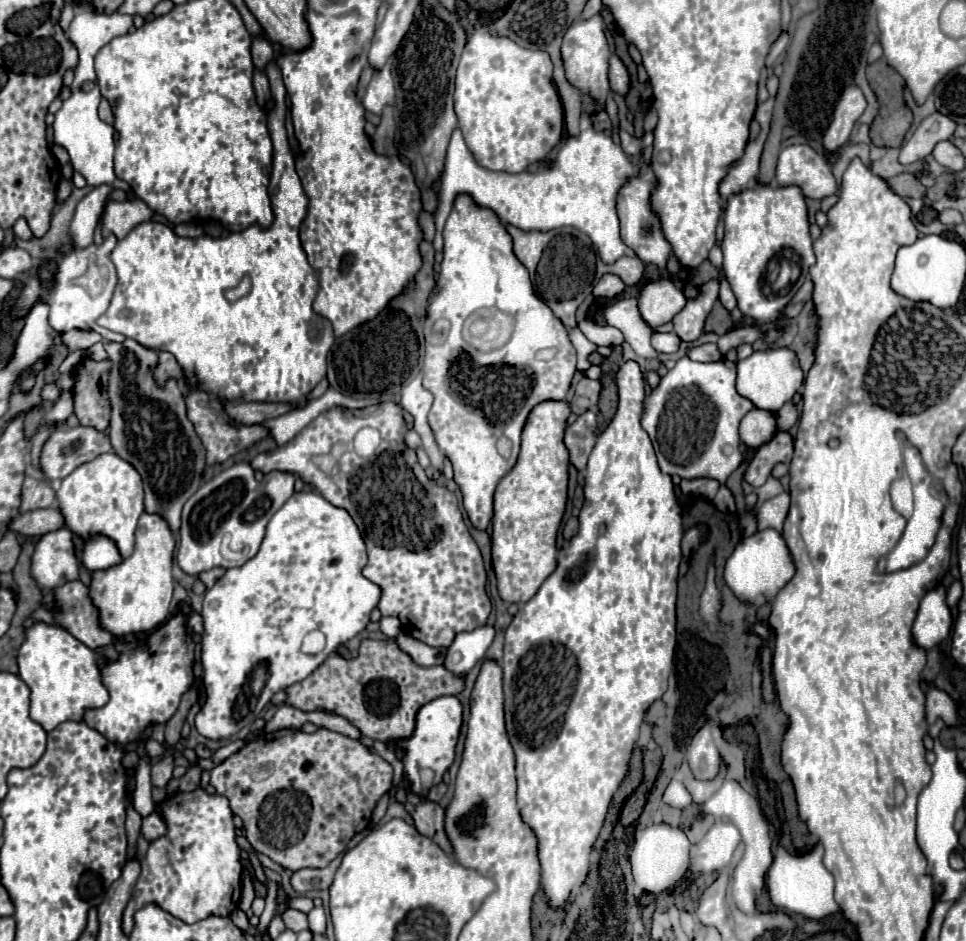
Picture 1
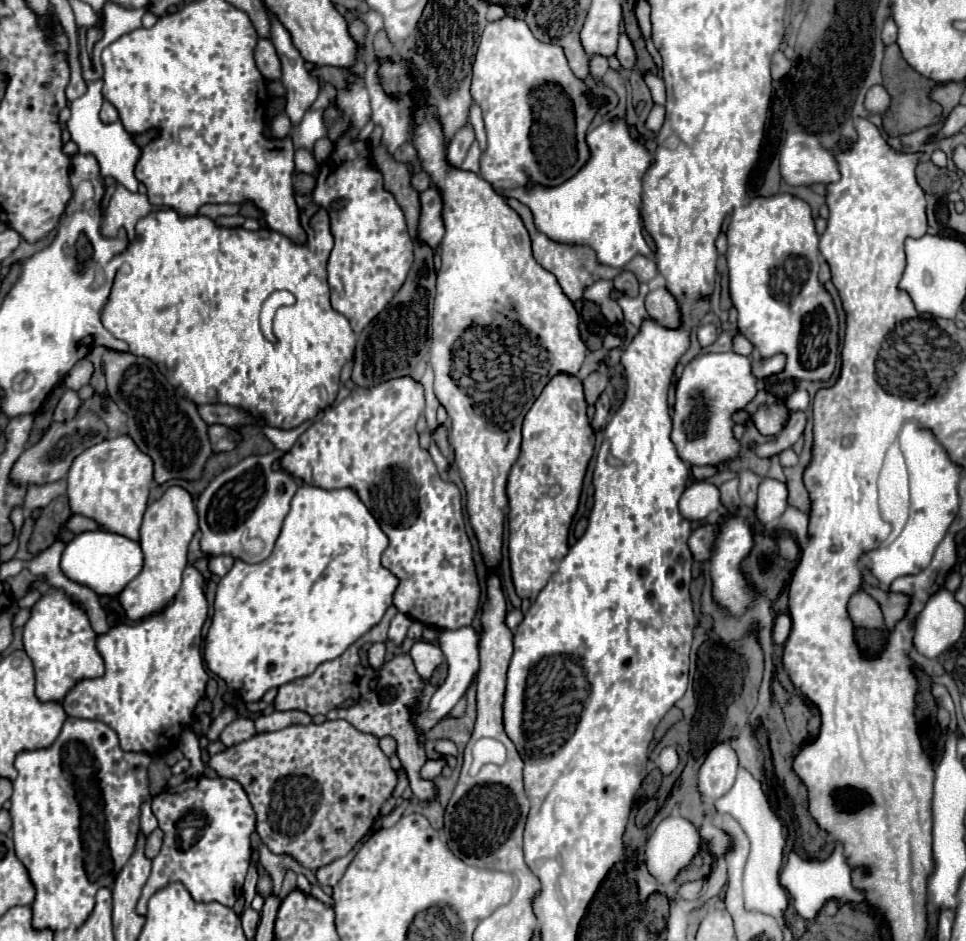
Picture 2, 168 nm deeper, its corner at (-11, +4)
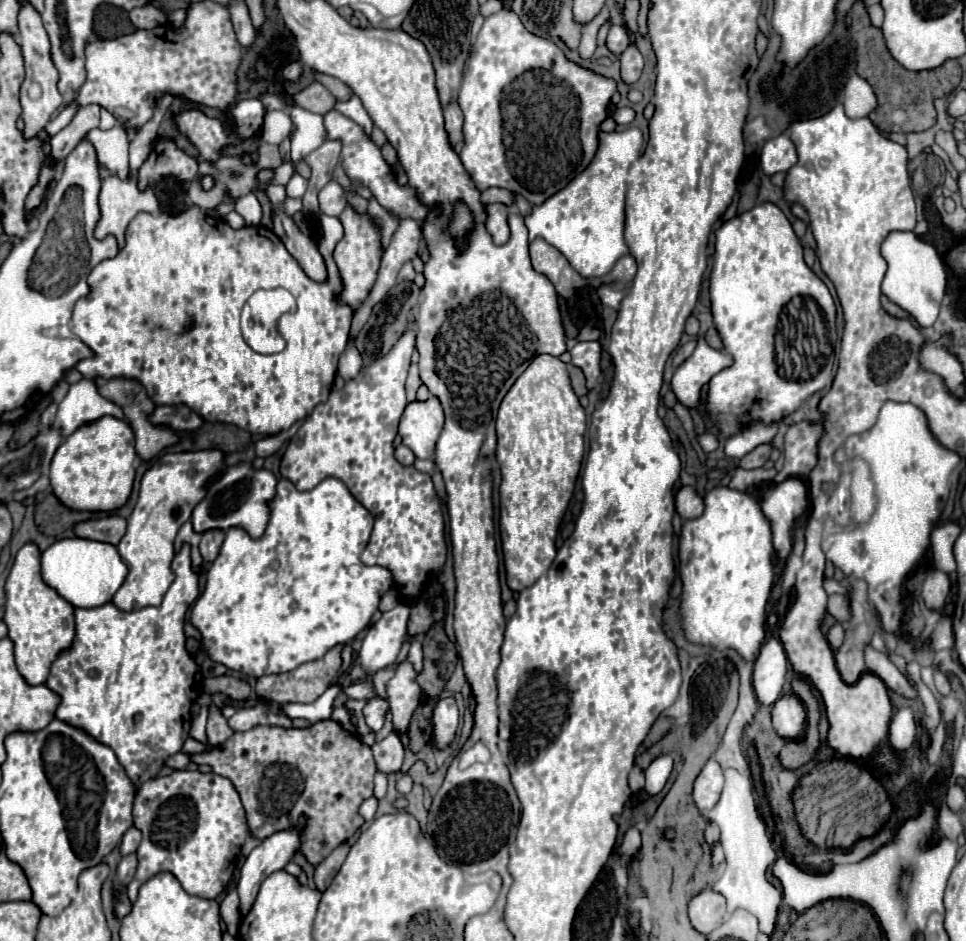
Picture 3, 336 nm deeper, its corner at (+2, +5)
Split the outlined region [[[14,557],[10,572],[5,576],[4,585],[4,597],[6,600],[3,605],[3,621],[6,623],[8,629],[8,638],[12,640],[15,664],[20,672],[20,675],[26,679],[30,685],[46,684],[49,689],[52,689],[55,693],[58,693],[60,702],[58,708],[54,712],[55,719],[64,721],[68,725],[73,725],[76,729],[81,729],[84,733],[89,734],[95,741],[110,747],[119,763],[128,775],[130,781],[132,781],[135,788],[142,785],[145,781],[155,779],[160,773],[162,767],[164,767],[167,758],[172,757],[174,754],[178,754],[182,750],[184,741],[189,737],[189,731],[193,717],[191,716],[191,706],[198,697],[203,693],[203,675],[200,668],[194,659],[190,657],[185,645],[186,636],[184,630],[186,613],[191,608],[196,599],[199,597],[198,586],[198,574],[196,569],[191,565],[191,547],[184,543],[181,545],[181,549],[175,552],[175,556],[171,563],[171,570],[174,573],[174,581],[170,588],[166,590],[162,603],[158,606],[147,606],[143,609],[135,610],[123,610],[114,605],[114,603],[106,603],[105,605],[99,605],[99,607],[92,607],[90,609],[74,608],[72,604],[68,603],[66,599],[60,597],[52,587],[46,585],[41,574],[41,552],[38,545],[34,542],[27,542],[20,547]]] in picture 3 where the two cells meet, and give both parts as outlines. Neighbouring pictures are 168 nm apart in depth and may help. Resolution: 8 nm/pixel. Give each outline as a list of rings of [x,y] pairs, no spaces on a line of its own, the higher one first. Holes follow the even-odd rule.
[[[34,542],[20,547],[5,576],[3,621],[12,640],[15,664],[30,685],[46,684],[56,657],[71,645],[75,635],[74,607],[46,585],[41,574],[41,552]]]
[[[184,543],[175,552],[171,570],[174,581],[158,606],[123,610],[111,602],[90,609],[75,608],[74,640],[52,662],[46,679],[48,688],[60,698],[55,719],[81,729],[98,743],[110,747],[135,788],[155,779],[167,758],[181,752],[193,721],[191,706],[203,693],[203,675],[186,649],[184,635],[186,613],[200,594],[199,573],[191,565],[190,545]]]

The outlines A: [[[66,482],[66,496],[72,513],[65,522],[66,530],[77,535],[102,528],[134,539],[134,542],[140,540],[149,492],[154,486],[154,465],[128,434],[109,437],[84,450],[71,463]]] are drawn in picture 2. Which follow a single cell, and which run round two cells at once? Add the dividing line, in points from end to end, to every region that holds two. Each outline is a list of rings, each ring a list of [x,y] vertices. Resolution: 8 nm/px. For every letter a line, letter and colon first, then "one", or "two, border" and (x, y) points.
A: two, border (72, 514), (76, 513), (91, 517), (100, 527)

